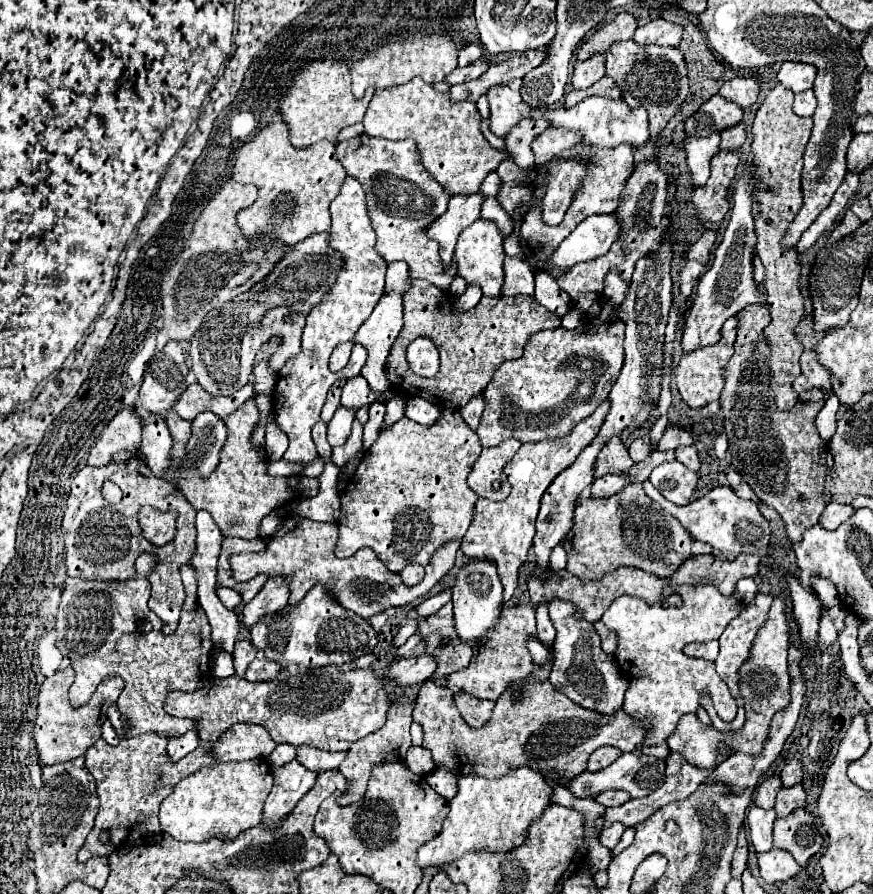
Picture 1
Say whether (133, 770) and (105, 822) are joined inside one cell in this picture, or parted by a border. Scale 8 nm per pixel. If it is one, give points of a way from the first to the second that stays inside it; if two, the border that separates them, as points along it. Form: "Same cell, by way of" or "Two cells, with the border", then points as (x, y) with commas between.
Same cell, by way of (134, 798), (116, 822)

